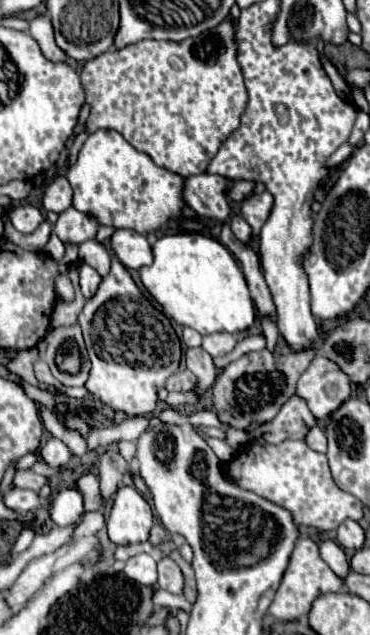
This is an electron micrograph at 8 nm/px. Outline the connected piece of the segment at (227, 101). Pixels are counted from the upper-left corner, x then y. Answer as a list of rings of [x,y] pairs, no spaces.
[[[231,18],[223,20],[215,28],[181,42],[173,40],[141,40],[125,48],[113,48],[105,54],[89,60],[81,68],[81,82],[91,104],[87,118],[87,130],[79,134],[71,146],[71,152],[79,152],[85,138],[95,130],[117,130],[133,148],[151,156],[151,160],[183,178],[203,174],[213,160],[225,138],[239,126],[239,118],[249,102],[241,66],[237,62],[237,28]]]

